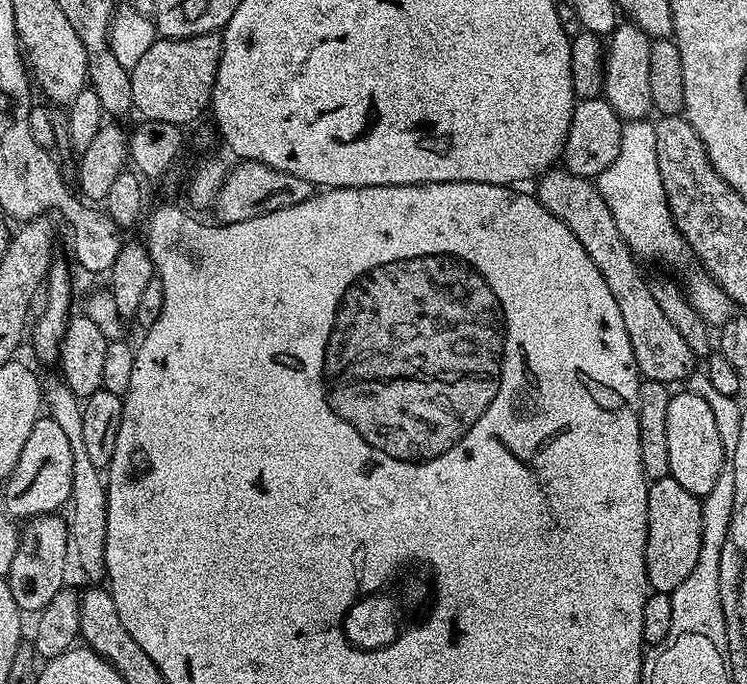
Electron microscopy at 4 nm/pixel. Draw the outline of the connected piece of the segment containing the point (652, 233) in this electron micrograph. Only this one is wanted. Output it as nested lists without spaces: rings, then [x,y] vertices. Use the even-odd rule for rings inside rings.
[[[651,119],[630,120],[623,125],[618,156],[612,165],[602,170],[594,183],[606,206],[610,206],[610,214],[614,214],[618,234],[622,234],[637,261],[661,260],[664,264],[672,264],[686,252],[684,235],[676,229],[662,190],[662,174],[658,174],[656,153],[656,126]]]

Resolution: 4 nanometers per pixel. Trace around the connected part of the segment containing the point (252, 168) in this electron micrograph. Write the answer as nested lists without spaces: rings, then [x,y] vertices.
[[[240,160],[237,165],[233,172],[231,169],[225,175],[224,184],[216,195],[214,213],[216,212],[215,219],[219,223],[246,222],[246,218],[258,218],[286,206],[296,206],[298,202],[309,200],[314,194],[314,185],[306,182],[306,178],[297,178],[294,174],[274,170],[274,166],[266,166],[253,160]]]

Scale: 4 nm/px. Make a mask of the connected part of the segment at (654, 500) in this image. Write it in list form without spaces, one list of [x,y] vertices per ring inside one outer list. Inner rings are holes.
[[[672,476],[653,480],[648,486],[648,541],[646,542],[646,574],[652,592],[671,594],[694,570],[702,550],[701,497],[682,490]]]

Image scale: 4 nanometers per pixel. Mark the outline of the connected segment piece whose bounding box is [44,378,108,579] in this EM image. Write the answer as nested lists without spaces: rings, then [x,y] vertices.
[[[55,379],[45,383],[44,404],[50,418],[65,431],[74,457],[70,501],[72,510],[70,514],[68,513],[67,558],[88,577],[101,579],[105,575],[106,514],[108,513],[106,480],[101,469],[96,468],[87,456],[87,447],[83,445],[82,406],[79,397],[76,397],[61,379]]]

